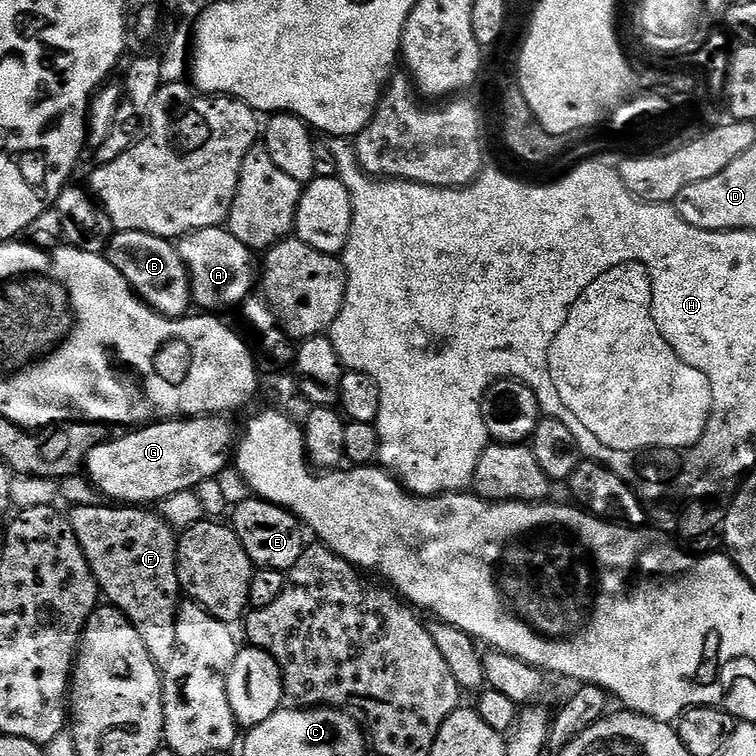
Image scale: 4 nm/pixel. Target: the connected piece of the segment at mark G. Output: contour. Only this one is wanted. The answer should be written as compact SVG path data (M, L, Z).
M198 416L195 418L181 418L179 420L161 420L159 422L153 422L137 427L129 436L120 436L115 438L109 438L104 443L99 444L93 452L88 456L88 463L86 465L86 475L89 480L96 486L96 491L101 497L109 496L109 501L115 502L120 506L152 506L157 502L163 502L170 498L170 494L178 494L179 492L190 492L199 489L199 484L204 484L207 480L215 481L219 477L220 473L225 468L229 467L230 461L234 456L234 436L232 440L232 428L227 424L227 419L224 416Z

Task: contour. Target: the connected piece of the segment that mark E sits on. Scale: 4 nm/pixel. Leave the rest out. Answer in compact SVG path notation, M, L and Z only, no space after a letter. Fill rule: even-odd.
M259 498L237 504L231 512L230 527L256 568L273 568L287 573L294 562L302 558L306 547L306 529L294 513Z

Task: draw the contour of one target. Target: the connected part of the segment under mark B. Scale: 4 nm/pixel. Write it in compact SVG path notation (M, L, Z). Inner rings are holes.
M138 230L113 231L106 255L114 270L118 270L118 274L126 278L126 282L137 296L158 314L178 320L193 311L192 279L188 267L182 262L179 247L173 241Z

